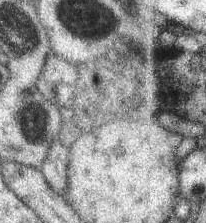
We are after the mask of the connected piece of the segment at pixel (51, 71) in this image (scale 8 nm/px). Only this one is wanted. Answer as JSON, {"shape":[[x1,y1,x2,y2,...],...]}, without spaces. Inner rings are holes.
{"shape":[[47,54,42,73,34,85,42,97,52,99,58,107,62,107,60,103,64,103,64,105,70,103,72,93,74,93,70,89,75,89,76,79,70,63]]}

